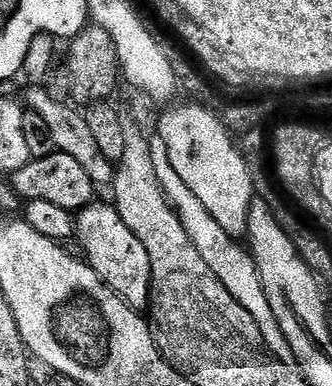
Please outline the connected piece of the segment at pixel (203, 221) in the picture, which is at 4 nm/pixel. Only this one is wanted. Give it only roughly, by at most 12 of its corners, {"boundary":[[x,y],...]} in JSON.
{"boundary":[[147,137],[160,188],[197,252],[256,321],[267,350],[296,357],[265,296],[248,249],[206,211]]}

